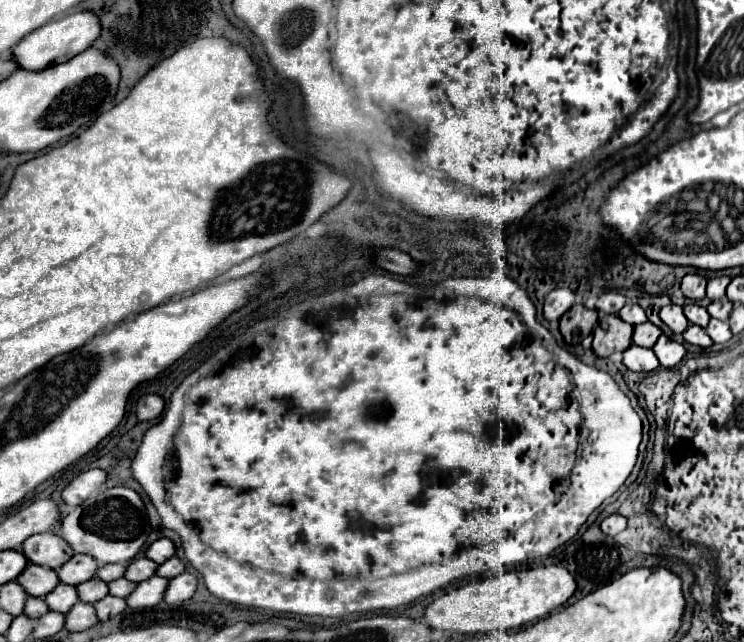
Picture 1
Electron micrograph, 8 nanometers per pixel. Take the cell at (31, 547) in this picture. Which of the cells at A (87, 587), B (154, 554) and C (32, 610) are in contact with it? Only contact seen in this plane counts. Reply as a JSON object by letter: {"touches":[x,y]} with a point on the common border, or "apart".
{"A":"apart","B":"apart","C":"apart"}

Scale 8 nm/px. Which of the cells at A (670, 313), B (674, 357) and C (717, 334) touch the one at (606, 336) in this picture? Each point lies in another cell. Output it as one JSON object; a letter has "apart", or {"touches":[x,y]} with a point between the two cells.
{"A":"apart","B":"apart","C":"apart"}

